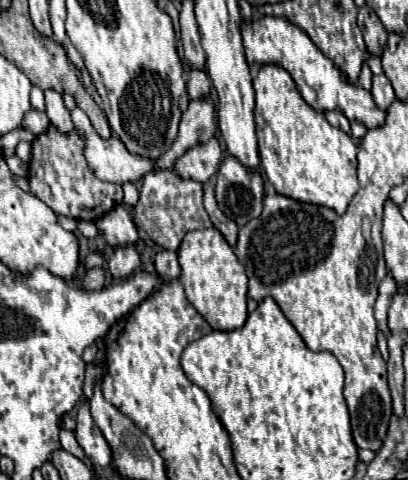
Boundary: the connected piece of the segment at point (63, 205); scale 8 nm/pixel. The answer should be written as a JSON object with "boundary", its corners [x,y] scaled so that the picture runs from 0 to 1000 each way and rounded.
{"boundary":[[[120,260],[110,277],[91,281],[81,294],[81,323],[71,335],[71,385],[76,402],[115,423],[135,444],[179,452],[189,460],[238,460],[277,431],[297,427],[301,394],[297,385],[243,377],[213,331],[203,327],[203,281],[179,269],[174,277],[145,277],[135,260]]]}

